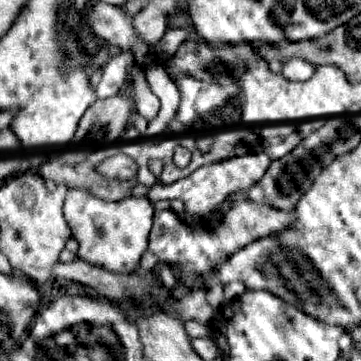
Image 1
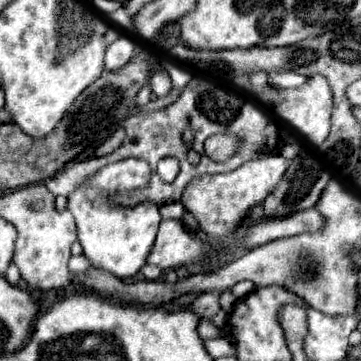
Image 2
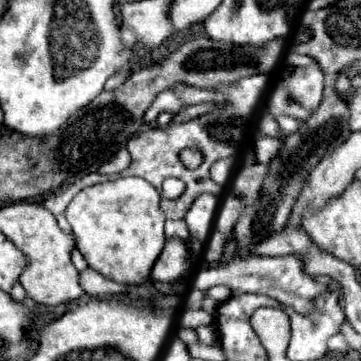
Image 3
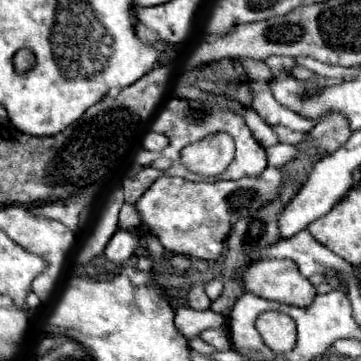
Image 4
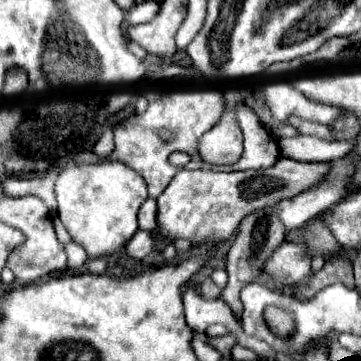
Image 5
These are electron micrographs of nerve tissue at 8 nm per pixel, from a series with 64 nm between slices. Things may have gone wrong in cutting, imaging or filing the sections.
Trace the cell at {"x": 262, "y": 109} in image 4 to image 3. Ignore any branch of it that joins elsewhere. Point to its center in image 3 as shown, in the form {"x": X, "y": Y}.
{"x": 287, "y": 125}

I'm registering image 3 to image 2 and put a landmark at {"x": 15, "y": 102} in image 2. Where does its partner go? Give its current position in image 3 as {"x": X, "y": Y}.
{"x": 19, "y": 112}

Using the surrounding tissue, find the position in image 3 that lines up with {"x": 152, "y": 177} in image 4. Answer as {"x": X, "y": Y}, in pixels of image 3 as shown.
{"x": 190, "y": 194}

